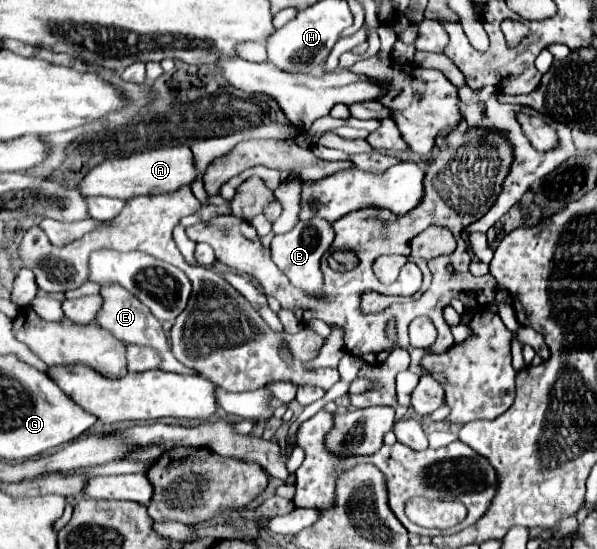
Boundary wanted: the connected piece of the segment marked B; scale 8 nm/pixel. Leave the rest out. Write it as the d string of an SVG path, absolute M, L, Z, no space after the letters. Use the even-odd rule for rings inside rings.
M311 219L299 221L289 233L275 235L271 241L271 253L275 265L289 277L295 287L305 289L307 293L319 293L323 289L323 273L321 273L321 257L333 243L333 227L329 221Z

